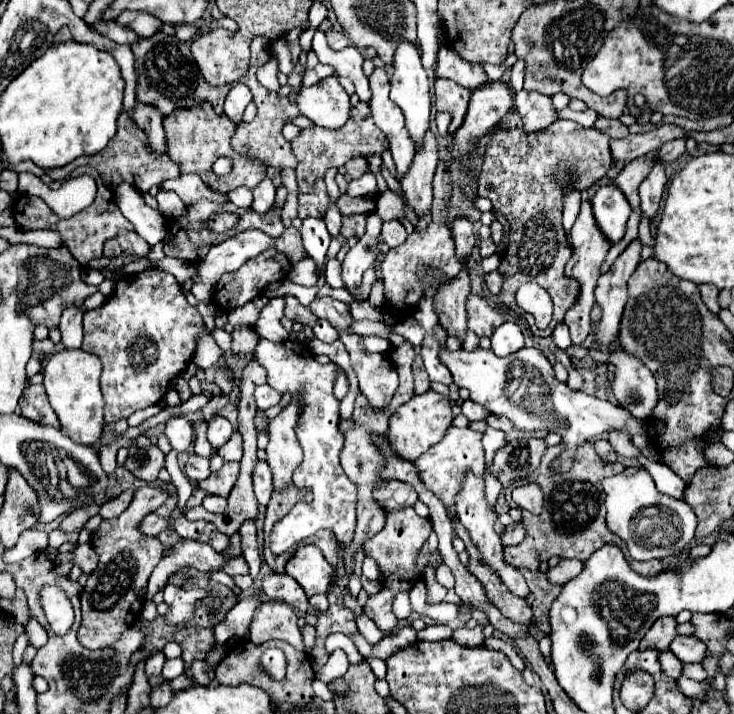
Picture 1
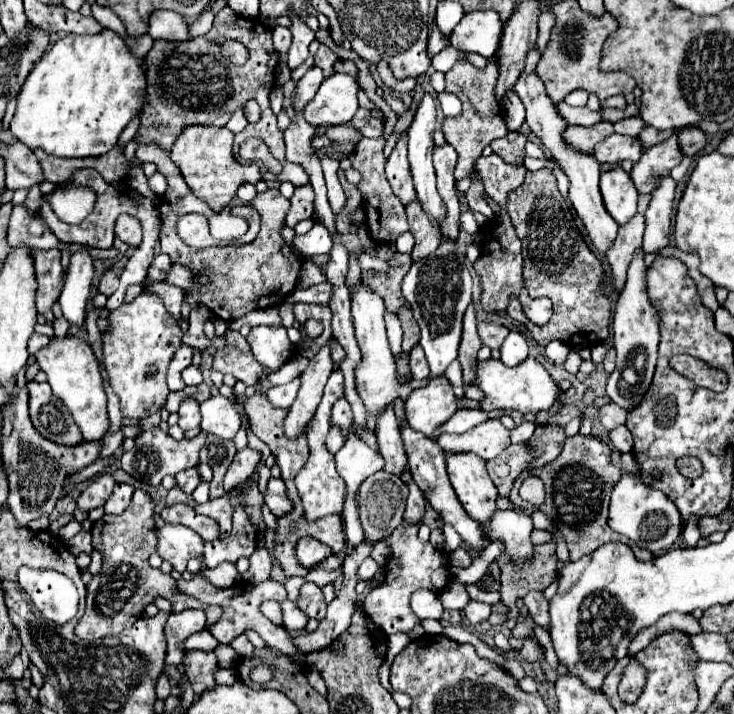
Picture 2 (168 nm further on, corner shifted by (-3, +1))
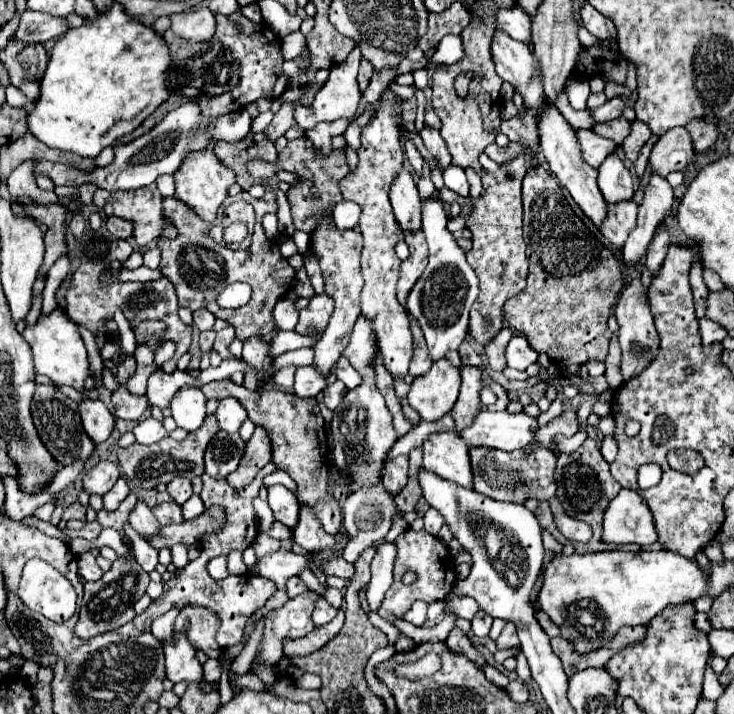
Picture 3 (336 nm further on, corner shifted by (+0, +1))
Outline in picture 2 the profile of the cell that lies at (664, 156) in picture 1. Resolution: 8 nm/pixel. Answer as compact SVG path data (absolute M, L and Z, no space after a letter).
M684 127L678 133L678 145L684 155L696 155L706 145L706 135L696 127Z

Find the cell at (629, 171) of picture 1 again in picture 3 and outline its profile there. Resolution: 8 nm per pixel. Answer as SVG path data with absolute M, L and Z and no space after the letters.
M675 127L667 131L651 151L651 169L653 173L667 175L671 171L683 171L687 163L693 159L695 149L691 143L691 135L685 127Z

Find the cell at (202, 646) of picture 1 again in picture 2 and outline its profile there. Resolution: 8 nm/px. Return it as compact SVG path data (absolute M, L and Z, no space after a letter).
M192 649L184 655L184 671L186 671L196 695L200 695L202 691L212 689L216 685L214 669L216 669L214 651Z

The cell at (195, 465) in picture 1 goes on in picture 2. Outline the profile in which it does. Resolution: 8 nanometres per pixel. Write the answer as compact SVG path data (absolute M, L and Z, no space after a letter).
M190 467L182 473L176 475L176 481L178 481L178 487L184 491L184 493L192 493L198 485L200 485L200 473L198 473L198 467Z

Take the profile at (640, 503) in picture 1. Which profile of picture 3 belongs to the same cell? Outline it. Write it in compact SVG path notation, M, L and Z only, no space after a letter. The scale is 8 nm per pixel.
M621 489L605 509L603 541L651 545L657 541L651 511L637 491Z

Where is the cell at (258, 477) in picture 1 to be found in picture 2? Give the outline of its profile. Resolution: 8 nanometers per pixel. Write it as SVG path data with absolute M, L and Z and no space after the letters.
M270 477L268 487L266 487L266 491L264 491L264 501L266 501L268 509L270 509L276 517L282 517L282 515L286 515L286 513L292 509L290 501L288 501L288 497L286 497L284 481L282 481L280 477Z

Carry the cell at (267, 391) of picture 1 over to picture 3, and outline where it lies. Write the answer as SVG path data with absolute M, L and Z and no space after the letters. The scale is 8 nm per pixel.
M315 365L299 367L295 373L295 395L297 397L317 397L327 387L327 375Z

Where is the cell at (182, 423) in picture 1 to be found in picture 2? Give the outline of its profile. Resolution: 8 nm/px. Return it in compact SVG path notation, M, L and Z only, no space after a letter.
M186 399L182 405L180 405L180 411L178 411L180 419L178 419L178 425L182 431L190 431L194 427L200 425L200 413L198 413L198 403L192 401L192 399Z

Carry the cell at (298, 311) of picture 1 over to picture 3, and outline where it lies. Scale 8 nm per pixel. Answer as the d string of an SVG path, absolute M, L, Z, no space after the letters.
M325 293L323 295L313 295L309 305L301 311L299 315L299 323L295 327L297 333L301 335L307 335L311 329L317 329L317 331L323 331L327 327L327 321L331 319L331 309L333 309L333 301L331 297L327 297Z

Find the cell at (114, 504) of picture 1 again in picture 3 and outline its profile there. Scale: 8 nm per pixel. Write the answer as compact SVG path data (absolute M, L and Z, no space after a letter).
M121 477L121 479L115 483L115 487L113 487L109 493L103 495L105 509L107 509L107 511L115 511L115 509L119 507L119 503L121 503L127 495L129 495L129 485L127 485L125 479Z

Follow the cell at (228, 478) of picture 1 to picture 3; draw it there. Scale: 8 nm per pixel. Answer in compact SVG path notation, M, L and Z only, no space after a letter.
M257 427L251 441L247 443L239 469L233 471L231 475L227 475L229 485L233 489L241 489L245 485L249 485L255 479L255 475L259 473L259 469L265 467L269 461L271 461L271 441L267 437L267 431L263 427Z

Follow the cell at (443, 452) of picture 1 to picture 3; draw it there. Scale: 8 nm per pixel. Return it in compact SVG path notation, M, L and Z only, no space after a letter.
M481 411L475 423L461 433L461 439L469 447L483 445L501 451L515 451L531 443L537 429L537 419L525 411Z

